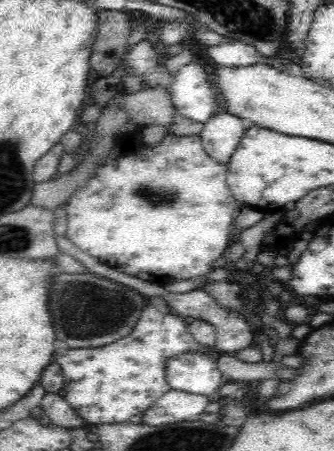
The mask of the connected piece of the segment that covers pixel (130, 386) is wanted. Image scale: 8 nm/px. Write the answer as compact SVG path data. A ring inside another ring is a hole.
M147 305L142 309L136 325L128 335L109 344L91 348L59 348L55 350L53 359L60 364L64 376L64 397L72 406L74 412L84 419L88 425L114 424L128 422L132 415L143 413L160 396L170 391L170 386L164 376L165 363L169 357L180 352L198 352L213 358L216 353L213 348L198 343L187 330L187 324L182 317L173 312L163 315L156 308Z

